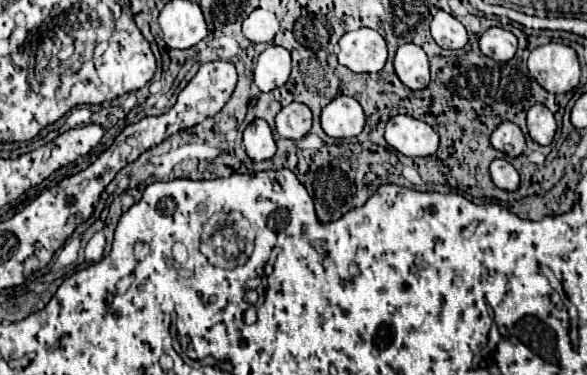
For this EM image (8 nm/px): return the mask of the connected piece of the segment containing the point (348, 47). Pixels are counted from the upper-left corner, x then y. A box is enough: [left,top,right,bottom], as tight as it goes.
[338,28,388,72]

